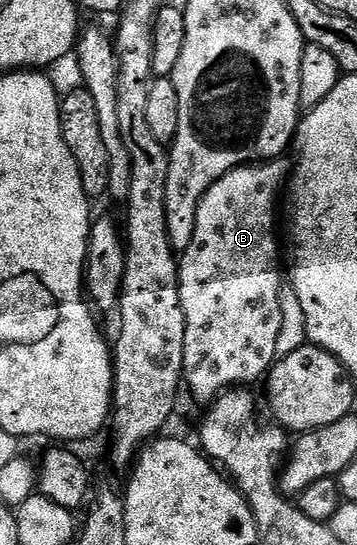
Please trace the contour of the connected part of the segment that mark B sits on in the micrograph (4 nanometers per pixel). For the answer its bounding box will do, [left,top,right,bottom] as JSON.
[178,160,292,403]

